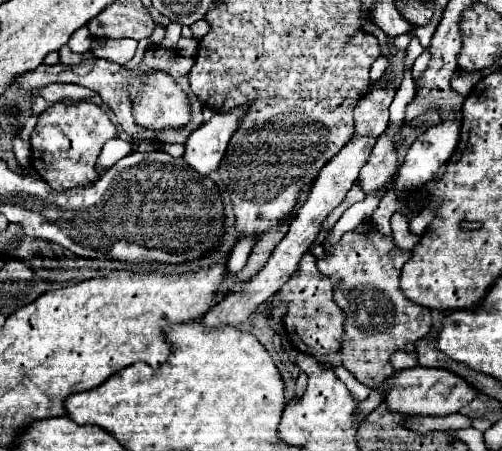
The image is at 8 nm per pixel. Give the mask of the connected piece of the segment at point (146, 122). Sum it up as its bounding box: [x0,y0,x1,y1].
[127,69,191,129]

